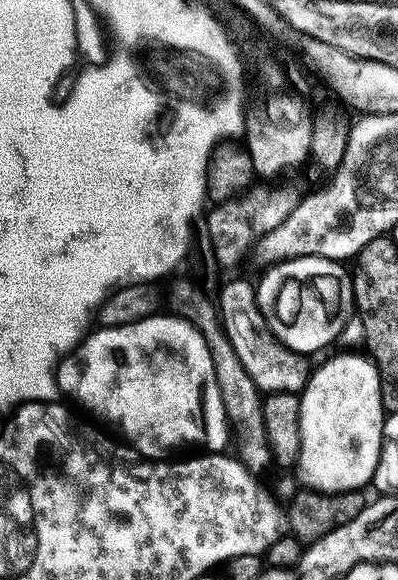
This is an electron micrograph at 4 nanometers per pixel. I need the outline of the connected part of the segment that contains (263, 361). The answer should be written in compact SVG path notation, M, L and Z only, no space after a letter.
M234 279L222 287L222 292L216 296L217 308L220 312L222 327L230 338L236 357L244 365L244 369L258 386L259 392L272 391L301 392L307 379L312 374L311 364L306 364L307 356L294 351L287 346L277 334L270 332L267 316L258 310L258 297L253 282L246 279Z

